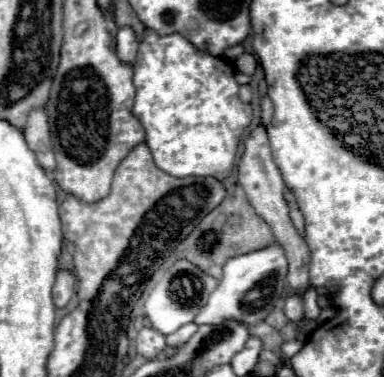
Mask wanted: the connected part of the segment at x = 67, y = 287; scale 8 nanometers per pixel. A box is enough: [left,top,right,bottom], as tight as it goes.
[53,271,75,309]

